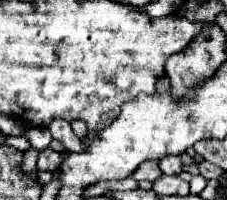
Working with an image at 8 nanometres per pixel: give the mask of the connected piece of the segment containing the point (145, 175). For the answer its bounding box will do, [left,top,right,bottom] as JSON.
[132,163,162,181]

